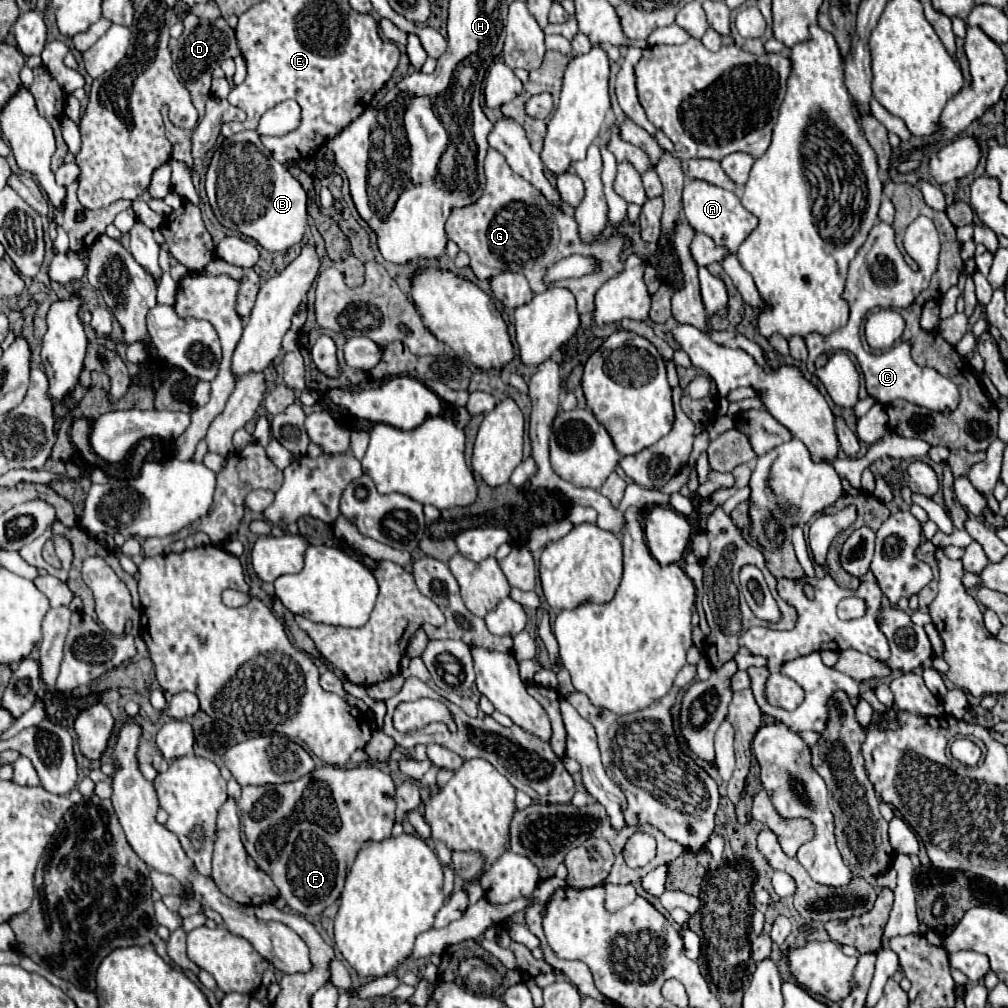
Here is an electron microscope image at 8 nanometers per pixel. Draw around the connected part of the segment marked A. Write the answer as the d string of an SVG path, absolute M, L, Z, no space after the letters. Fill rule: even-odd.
M704 180L686 182L686 186L682 190L682 202L684 202L686 220L690 222L690 226L696 232L708 234L716 244L730 248L730 252L734 252L734 254L736 254L738 246L744 242L744 238L758 226L758 218L742 206L740 198L734 192L718 188Z

